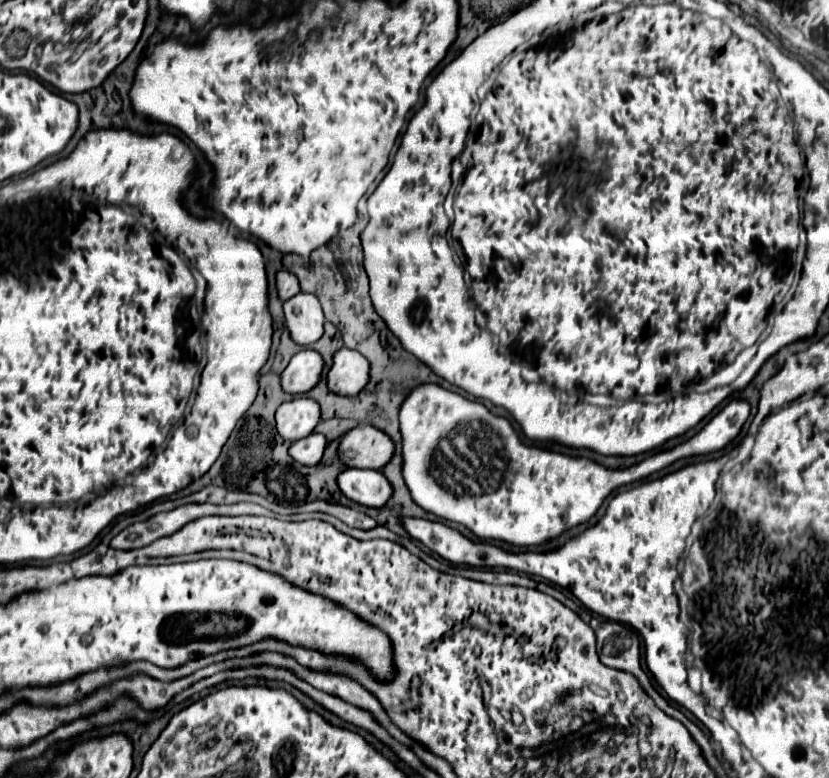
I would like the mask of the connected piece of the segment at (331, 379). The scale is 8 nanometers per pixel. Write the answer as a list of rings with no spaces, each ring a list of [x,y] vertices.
[[[340,348],[332,356],[332,366],[326,374],[328,388],[334,394],[354,396],[366,386],[366,372],[368,364],[360,352],[350,348]]]

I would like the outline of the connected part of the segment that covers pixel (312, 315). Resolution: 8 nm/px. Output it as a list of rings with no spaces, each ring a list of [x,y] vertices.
[[[298,292],[290,300],[286,300],[284,316],[286,316],[286,328],[290,332],[290,338],[300,346],[308,346],[316,342],[324,332],[322,328],[324,314],[314,294]]]

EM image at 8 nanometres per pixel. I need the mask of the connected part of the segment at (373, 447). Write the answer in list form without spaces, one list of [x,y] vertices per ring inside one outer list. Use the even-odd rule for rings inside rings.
[[[360,424],[348,430],[338,444],[338,458],[346,466],[380,470],[394,454],[392,440],[370,424]]]

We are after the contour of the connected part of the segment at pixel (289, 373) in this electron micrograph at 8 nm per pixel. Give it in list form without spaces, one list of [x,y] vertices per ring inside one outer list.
[[[302,350],[294,354],[280,374],[282,390],[288,394],[304,394],[316,386],[322,372],[322,358],[314,350]]]

